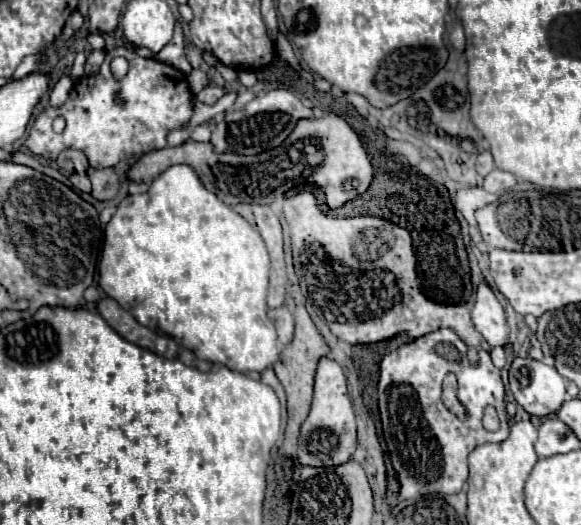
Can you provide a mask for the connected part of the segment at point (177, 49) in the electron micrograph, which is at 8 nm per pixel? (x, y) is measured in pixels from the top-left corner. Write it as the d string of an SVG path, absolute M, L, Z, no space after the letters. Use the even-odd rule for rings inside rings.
M179 24L175 26L175 36L173 36L173 40L171 40L155 58L161 60L161 62L171 64L171 66L175 66L175 68L179 68L179 70L185 72L185 74L191 72L191 64L187 62L185 56L185 39Z

